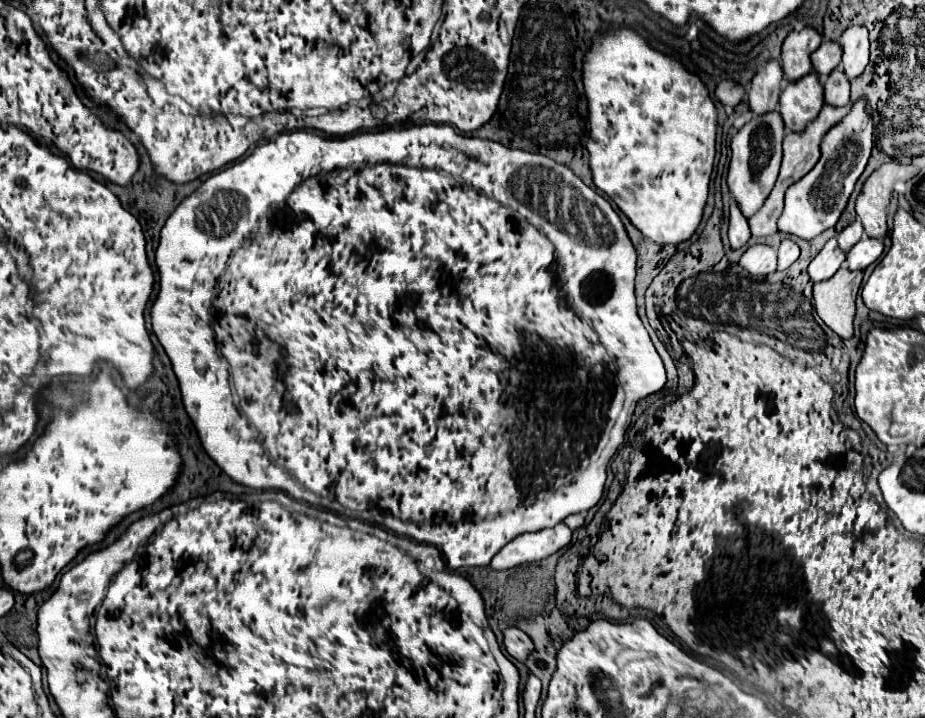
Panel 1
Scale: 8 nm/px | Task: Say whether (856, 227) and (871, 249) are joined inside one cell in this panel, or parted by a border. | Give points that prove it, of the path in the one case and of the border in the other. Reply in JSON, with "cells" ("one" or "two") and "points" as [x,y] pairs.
{"cells":"two","points":[[846,253],[849,252],[849,250],[851,250],[851,248],[853,248],[855,244],[858,244],[864,238],[865,234]]}

